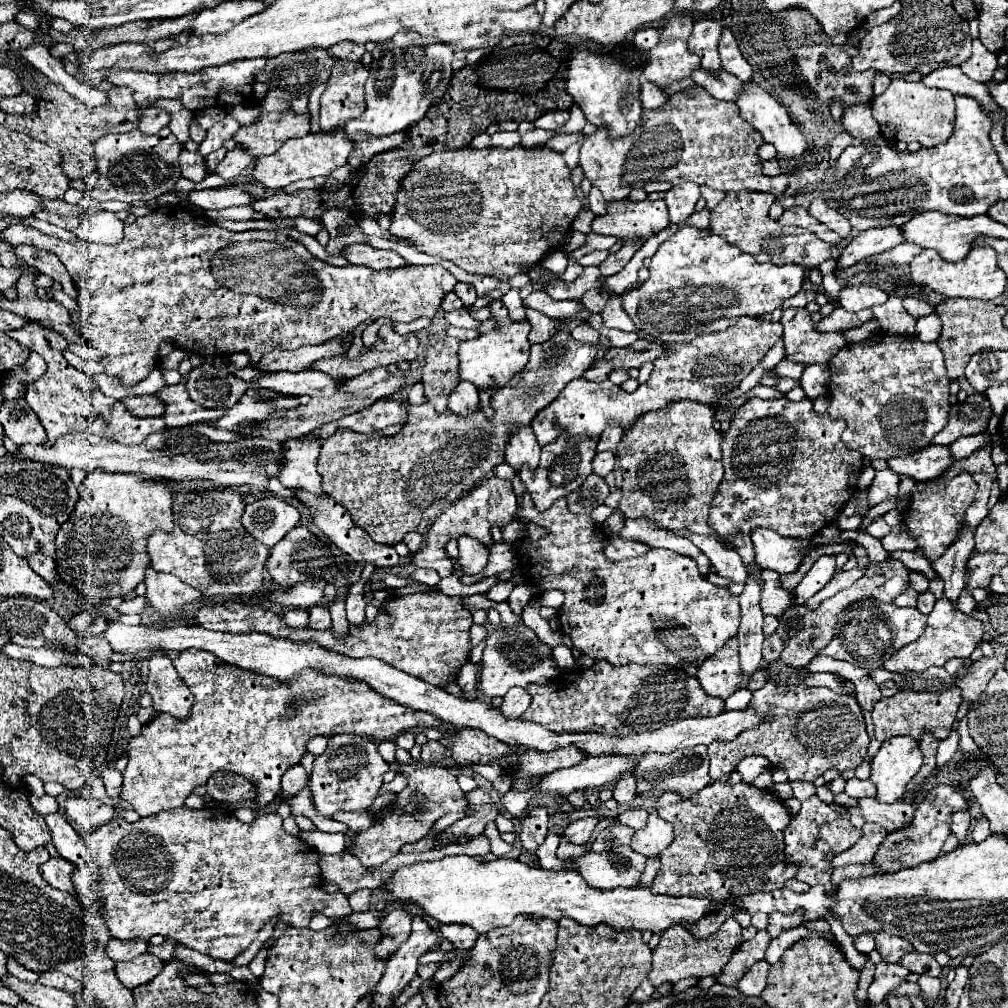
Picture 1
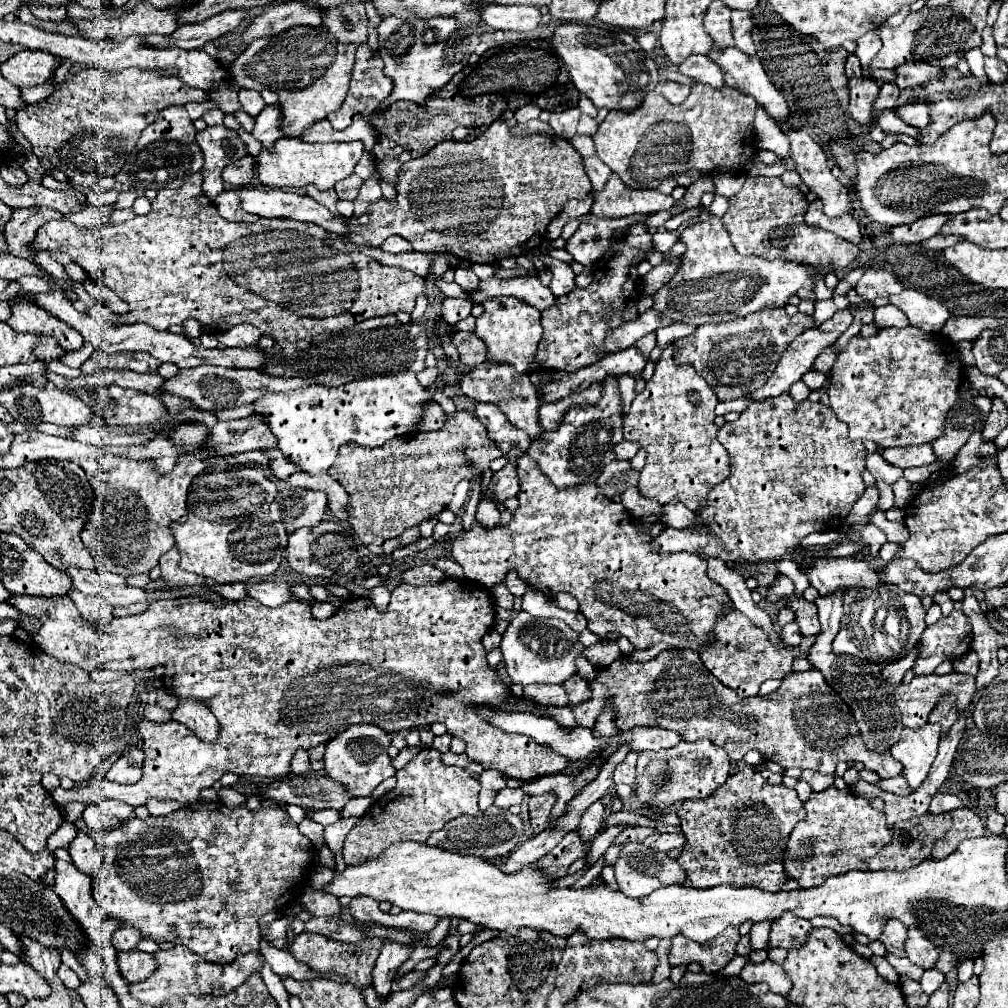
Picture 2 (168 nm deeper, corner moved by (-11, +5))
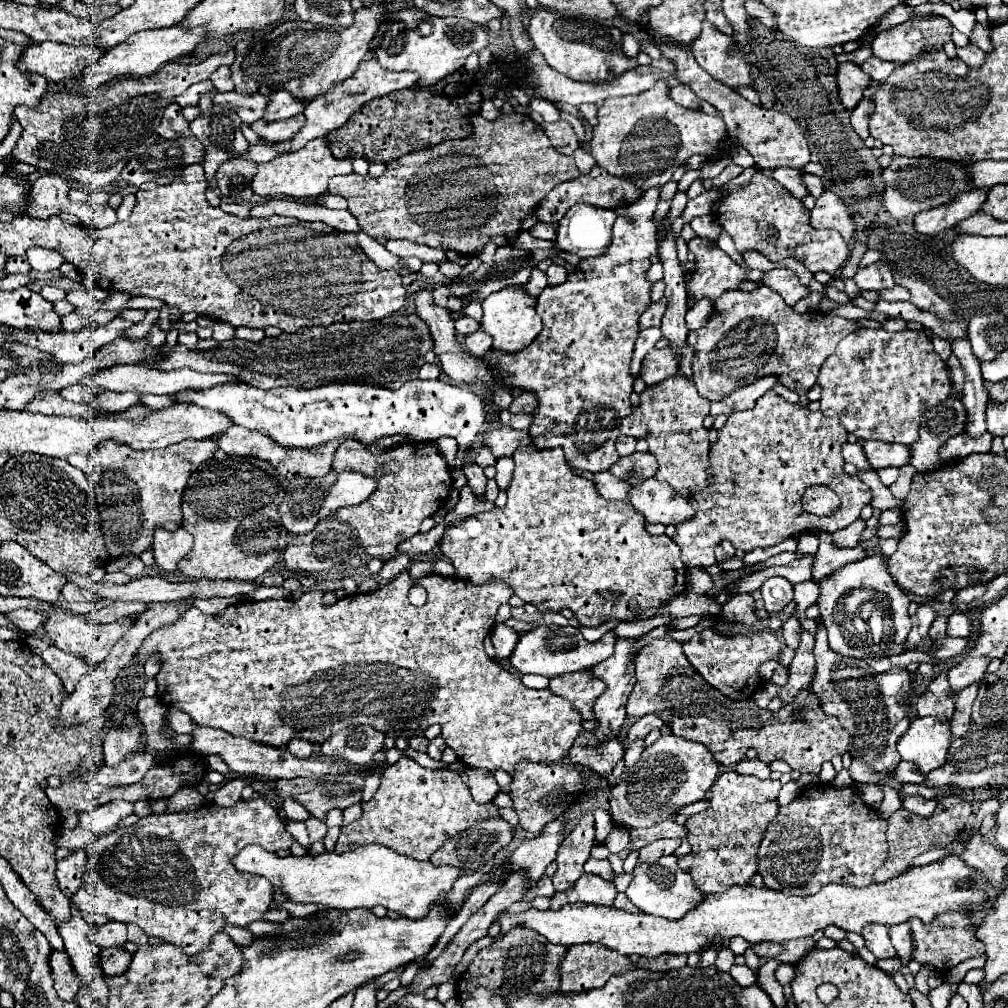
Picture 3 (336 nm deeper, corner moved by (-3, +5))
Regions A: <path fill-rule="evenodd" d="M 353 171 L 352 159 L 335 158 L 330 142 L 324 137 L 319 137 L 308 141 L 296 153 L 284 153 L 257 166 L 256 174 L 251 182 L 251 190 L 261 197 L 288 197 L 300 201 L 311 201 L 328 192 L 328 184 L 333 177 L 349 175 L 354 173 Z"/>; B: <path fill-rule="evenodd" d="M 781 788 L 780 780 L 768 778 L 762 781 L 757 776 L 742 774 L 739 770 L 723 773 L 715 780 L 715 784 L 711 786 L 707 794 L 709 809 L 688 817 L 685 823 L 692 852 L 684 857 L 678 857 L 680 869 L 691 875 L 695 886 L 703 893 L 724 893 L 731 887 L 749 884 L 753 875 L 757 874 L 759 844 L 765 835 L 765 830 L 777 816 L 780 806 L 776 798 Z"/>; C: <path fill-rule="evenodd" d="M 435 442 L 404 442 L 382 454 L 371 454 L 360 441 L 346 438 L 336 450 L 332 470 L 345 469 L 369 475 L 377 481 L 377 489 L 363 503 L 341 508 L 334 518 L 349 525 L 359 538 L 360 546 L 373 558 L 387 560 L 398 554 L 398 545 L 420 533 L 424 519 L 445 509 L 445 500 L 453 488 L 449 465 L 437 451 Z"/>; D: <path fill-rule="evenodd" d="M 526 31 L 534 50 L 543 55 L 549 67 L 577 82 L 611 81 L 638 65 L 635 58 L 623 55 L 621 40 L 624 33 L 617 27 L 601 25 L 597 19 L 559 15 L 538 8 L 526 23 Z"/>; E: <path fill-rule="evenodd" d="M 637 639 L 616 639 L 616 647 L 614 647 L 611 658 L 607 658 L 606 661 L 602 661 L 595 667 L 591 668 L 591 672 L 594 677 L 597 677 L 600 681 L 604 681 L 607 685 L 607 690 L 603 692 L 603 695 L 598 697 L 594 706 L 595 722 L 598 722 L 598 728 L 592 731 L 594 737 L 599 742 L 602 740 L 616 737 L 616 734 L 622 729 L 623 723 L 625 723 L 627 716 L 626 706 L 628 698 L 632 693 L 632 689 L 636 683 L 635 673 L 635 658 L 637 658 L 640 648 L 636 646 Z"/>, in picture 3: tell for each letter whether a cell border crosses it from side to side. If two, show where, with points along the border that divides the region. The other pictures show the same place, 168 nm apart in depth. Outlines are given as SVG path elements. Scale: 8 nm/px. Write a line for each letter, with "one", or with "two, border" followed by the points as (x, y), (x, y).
A: one
B: one
C: one
D: one
E: one

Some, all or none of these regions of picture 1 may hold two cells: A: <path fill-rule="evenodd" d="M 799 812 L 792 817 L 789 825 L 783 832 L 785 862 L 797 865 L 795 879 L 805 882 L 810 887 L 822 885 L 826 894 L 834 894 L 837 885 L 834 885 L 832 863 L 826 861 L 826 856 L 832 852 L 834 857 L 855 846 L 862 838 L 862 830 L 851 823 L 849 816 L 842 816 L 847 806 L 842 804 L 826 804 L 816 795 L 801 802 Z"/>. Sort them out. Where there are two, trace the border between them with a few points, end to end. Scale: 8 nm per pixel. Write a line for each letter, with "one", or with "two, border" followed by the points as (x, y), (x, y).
A: one

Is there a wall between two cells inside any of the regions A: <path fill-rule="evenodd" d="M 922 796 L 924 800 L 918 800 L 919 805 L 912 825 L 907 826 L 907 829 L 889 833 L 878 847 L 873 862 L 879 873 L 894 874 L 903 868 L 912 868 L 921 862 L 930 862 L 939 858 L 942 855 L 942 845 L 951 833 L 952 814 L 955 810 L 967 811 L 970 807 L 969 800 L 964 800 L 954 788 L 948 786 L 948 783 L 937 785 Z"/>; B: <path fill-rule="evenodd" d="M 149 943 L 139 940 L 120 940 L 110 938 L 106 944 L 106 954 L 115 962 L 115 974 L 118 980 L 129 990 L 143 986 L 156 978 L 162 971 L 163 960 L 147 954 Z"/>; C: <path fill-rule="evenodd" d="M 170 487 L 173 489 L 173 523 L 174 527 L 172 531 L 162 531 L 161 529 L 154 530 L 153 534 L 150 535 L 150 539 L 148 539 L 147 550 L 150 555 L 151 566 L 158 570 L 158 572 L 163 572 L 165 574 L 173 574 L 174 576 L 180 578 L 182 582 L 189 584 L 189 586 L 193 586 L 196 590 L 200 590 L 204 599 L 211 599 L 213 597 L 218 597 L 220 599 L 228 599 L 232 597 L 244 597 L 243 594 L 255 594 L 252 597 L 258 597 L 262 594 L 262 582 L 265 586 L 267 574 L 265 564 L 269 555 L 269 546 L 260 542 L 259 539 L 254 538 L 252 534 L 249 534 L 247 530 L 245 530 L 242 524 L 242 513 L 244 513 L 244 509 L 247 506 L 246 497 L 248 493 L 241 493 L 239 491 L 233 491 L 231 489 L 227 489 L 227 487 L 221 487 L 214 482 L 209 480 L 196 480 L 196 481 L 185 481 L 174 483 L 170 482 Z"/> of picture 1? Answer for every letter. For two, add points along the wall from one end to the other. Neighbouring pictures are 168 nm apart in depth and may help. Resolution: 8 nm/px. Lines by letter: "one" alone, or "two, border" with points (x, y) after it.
A: one
B: two, border (145, 953), (125, 961), (115, 962)
C: one

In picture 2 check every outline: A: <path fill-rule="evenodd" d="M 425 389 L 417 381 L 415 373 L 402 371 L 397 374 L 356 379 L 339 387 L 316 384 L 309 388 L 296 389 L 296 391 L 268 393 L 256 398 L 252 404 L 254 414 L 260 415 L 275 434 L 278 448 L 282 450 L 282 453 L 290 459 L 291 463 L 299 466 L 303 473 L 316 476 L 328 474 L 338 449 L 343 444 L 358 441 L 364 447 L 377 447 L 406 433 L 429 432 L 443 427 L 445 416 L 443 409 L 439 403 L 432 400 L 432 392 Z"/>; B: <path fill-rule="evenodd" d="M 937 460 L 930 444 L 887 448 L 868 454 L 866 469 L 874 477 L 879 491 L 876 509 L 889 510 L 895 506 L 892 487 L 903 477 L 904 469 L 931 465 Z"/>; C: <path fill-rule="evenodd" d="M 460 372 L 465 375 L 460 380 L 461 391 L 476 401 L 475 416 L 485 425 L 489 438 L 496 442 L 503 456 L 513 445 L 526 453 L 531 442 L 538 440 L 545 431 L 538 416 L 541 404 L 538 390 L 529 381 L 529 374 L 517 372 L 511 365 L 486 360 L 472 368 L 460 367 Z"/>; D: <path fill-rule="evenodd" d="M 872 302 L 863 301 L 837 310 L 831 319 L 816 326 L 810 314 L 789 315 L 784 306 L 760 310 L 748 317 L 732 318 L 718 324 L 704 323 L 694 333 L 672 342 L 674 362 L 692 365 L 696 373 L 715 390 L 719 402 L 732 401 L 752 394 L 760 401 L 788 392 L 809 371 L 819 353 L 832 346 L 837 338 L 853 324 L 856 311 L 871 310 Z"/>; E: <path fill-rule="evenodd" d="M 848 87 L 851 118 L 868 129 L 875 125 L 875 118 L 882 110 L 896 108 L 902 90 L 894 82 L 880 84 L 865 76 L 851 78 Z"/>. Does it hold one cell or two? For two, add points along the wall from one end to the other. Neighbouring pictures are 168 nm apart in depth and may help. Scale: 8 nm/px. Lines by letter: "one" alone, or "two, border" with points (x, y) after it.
A: two, border (431, 399), (420, 407), (421, 414), (417, 423), (418, 431)
B: two, border (881, 451), (880, 453), (889, 462), (902, 470)
C: two, border (476, 402), (493, 403), (531, 441)
D: two, border (815, 327), (806, 328), (781, 352), (774, 370), (766, 381), (752, 394)
E: two, border (880, 84), (878, 95), (872, 105), (876, 116)

